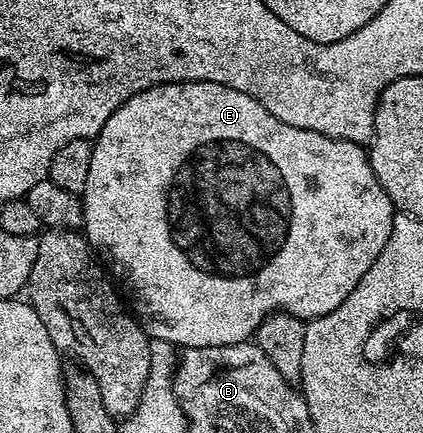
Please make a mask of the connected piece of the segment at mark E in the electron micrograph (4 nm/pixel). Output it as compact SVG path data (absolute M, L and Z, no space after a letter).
M180 81L179 83L167 83L166 85L151 87L122 103L115 111L115 115L111 115L111 119L107 119L107 123L103 123L103 131L97 133L92 146L93 154L91 155L91 168L87 171L87 187L79 194L81 210L83 211L83 236L102 258L105 256L113 264L113 269L117 272L118 277L116 277L116 280L118 282L121 280L133 292L131 309L137 320L141 322L141 328L149 334L152 340L166 341L182 350L198 349L199 347L223 347L224 345L234 345L240 341L249 341L256 334L259 323L263 323L263 319L270 313L280 311L302 319L312 319L327 315L327 311L335 311L335 307L339 307L339 303L343 303L343 299L347 299L347 295L351 295L351 291L355 291L359 279L363 279L367 267L371 267L371 263L375 263L379 250L385 246L385 241L389 238L390 231L393 230L393 218L395 216L393 202L389 200L386 193L379 191L377 180L371 171L368 152L358 142L328 137L319 131L311 131L283 123L271 111L267 111L267 107L263 107L263 103L259 103L251 95L247 95L243 91L235 91L231 87L223 87L219 83Z

